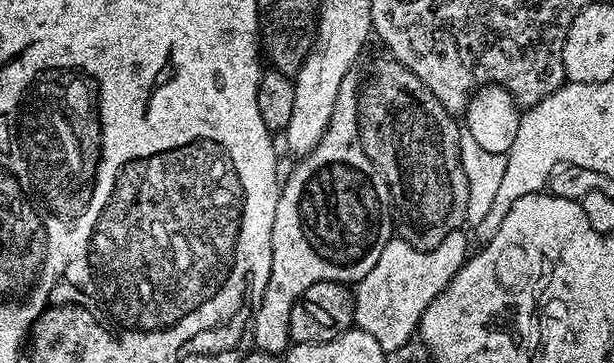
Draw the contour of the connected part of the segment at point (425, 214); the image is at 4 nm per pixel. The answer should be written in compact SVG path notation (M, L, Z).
M384 58L384 63L379 63L375 67L375 76L371 79L371 84L362 88L359 96L359 140L365 149L365 153L369 157L369 161L373 161L373 165L383 175L383 179L387 183L387 188L391 191L391 201L393 204L393 219L397 224L398 238L404 239L405 242L413 244L417 249L428 251L433 249L442 241L450 231L462 228L467 223L466 209L471 205L470 201L470 185L466 180L465 169L462 168L461 145L459 144L459 134L461 132L459 126L455 124L456 116L452 112L445 109L445 105L441 105L441 101L437 101L437 97L433 97L430 89L423 84L417 76L409 69L405 69L405 65L395 62L394 59Z

